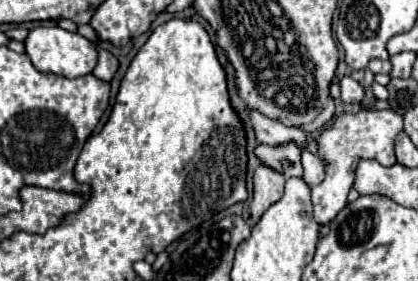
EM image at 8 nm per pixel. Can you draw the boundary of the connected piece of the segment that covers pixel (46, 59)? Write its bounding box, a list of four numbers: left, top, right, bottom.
[25,26,97,78]

